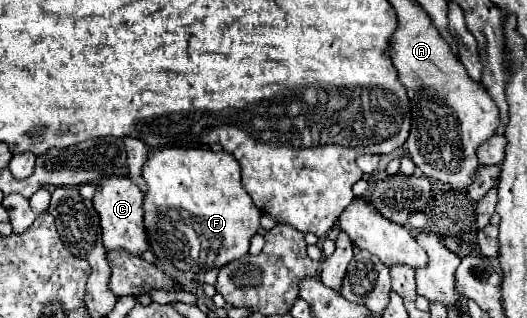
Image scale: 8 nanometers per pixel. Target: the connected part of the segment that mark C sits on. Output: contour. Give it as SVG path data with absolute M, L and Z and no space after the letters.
M109 176L99 180L97 192L93 196L93 206L101 220L105 250L125 250L133 256L141 256L145 250L149 250L143 224L143 194L127 176Z

